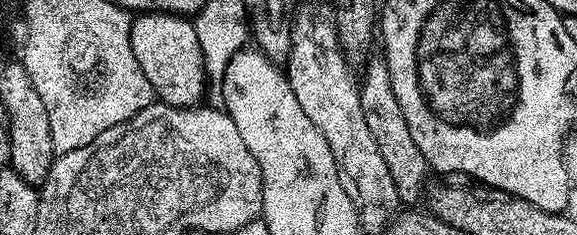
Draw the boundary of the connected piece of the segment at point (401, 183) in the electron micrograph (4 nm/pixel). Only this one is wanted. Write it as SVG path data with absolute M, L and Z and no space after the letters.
M375 56L370 58L372 61L367 74L361 77L361 112L365 115L365 124L369 126L373 140L377 142L377 151L381 151L381 159L385 159L385 167L389 167L389 175L393 175L400 202L411 207L427 185L429 166L425 155L421 155L421 147L417 147L417 143L413 143L413 135L409 135L409 123L405 123L405 115L401 115L401 103L397 103L397 95L393 95L393 83L389 79L384 58Z

